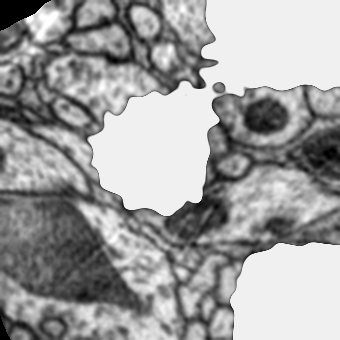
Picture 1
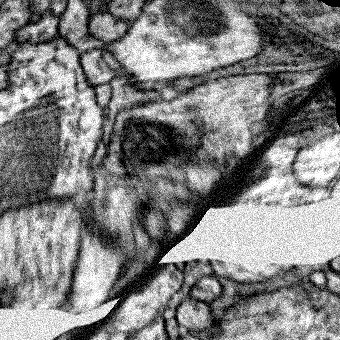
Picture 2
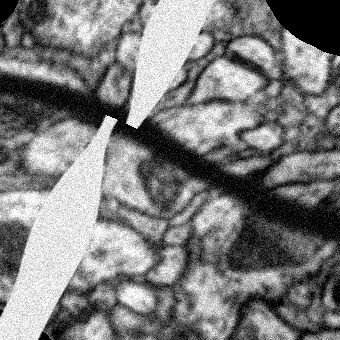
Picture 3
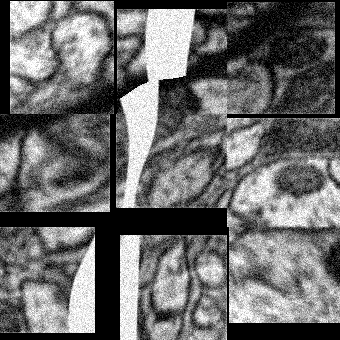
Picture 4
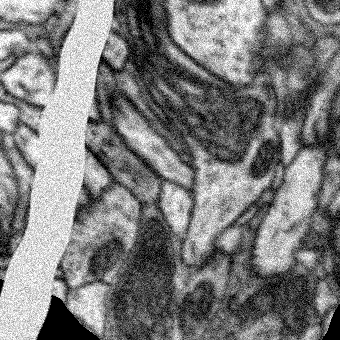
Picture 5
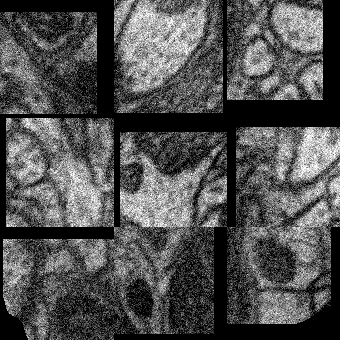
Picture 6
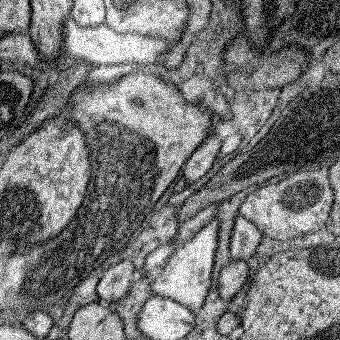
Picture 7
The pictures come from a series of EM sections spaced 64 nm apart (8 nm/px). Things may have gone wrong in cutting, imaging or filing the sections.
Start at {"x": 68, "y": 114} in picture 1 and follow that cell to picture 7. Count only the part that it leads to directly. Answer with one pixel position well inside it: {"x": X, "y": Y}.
{"x": 114, "y": 285}

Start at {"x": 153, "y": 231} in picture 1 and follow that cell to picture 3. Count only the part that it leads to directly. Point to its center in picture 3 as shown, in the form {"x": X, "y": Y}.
{"x": 152, "y": 228}

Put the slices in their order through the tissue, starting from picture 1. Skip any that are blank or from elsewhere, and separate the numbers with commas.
1, 2, 3, 4, 5, 6, 7

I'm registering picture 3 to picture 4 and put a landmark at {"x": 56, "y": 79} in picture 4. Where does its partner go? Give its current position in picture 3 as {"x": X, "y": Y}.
{"x": 241, "y": 287}

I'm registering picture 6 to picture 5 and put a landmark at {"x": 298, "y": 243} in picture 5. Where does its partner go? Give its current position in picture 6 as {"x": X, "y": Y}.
{"x": 70, "y": 265}

